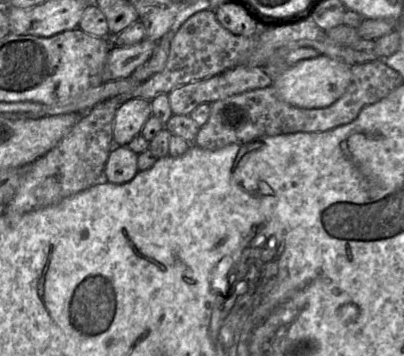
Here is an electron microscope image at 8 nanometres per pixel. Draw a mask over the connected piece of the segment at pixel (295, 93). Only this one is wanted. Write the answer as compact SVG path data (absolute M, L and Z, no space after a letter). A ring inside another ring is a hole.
M325 55L304 59L276 77L272 86L286 103L299 108L325 108L336 102L346 92L351 82L351 67Z

